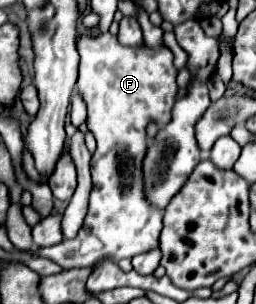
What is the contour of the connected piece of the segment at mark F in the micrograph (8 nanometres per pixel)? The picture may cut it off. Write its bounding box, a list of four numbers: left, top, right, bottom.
[37,34,177,268]

